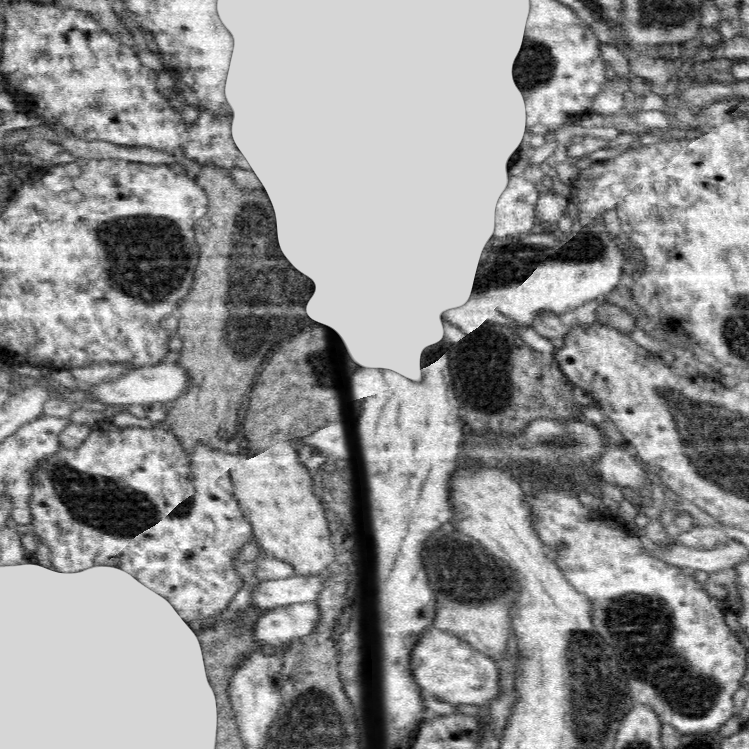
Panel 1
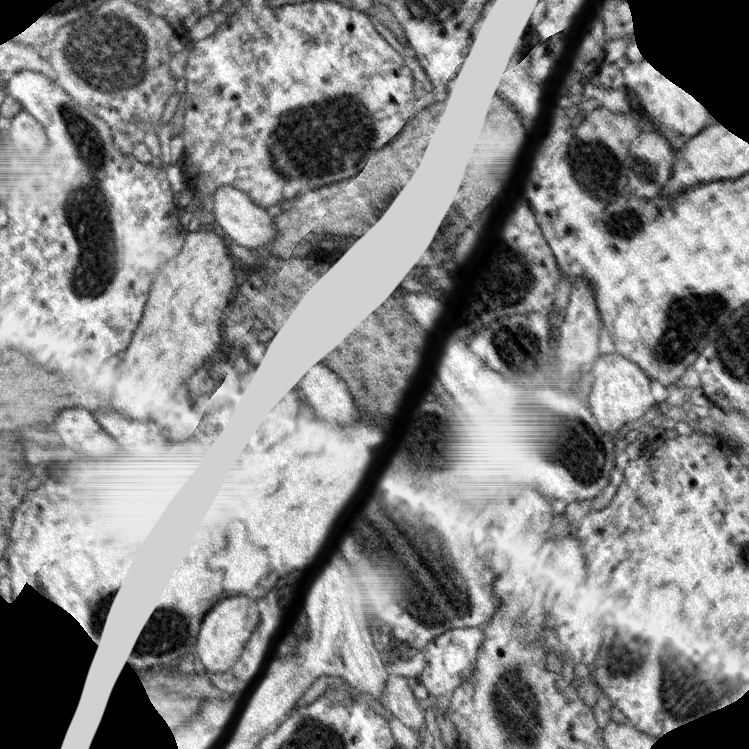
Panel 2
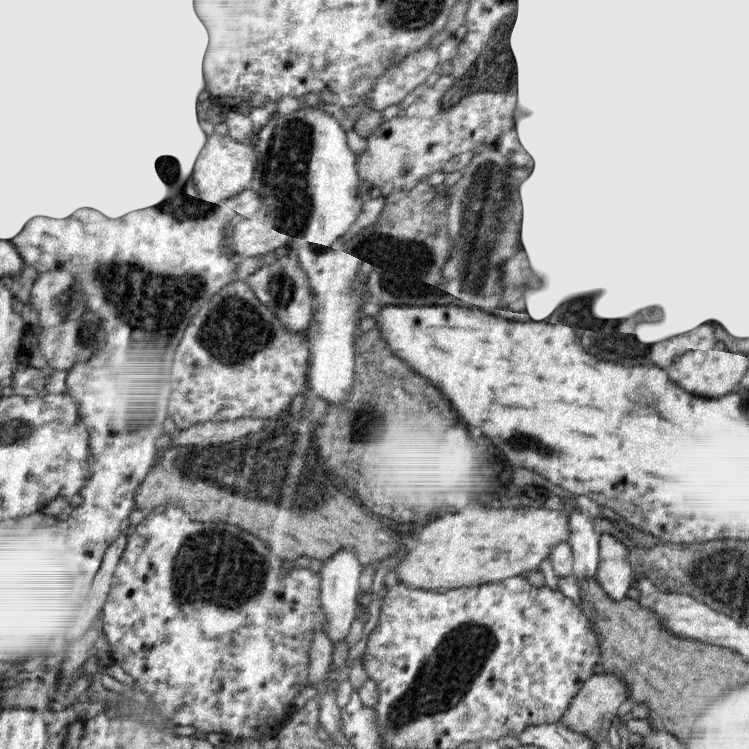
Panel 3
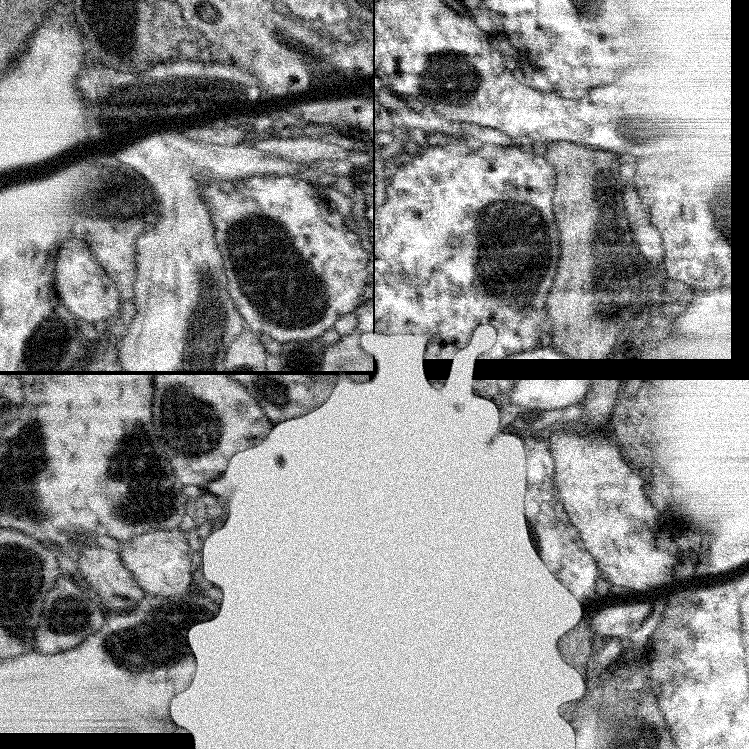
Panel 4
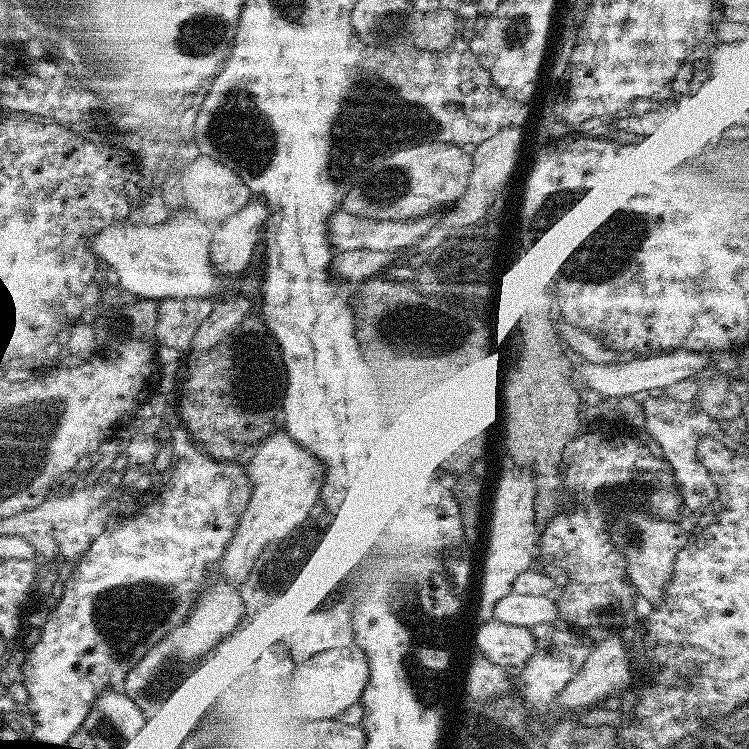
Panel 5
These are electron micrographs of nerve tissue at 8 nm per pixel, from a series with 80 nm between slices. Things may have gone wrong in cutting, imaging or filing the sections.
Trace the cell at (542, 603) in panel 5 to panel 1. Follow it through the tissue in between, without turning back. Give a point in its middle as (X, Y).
(269, 594)

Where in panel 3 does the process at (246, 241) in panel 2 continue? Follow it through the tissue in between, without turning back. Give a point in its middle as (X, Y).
(339, 576)

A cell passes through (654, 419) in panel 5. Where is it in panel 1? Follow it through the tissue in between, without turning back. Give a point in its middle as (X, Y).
(9, 475)

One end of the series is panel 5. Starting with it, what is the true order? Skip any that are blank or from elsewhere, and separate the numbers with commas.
5, 1, 3, 4, 2

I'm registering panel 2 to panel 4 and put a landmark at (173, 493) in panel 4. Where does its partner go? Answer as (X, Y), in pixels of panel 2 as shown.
(682, 366)

